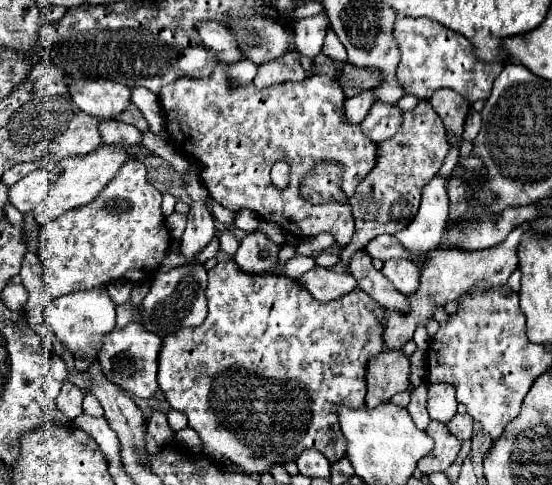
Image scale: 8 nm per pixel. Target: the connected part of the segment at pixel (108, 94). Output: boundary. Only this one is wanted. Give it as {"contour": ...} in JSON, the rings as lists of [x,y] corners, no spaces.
{"contour":[[[85,78],[69,84],[69,94],[79,110],[99,120],[115,118],[125,110],[131,98],[131,90],[115,80]]]}

